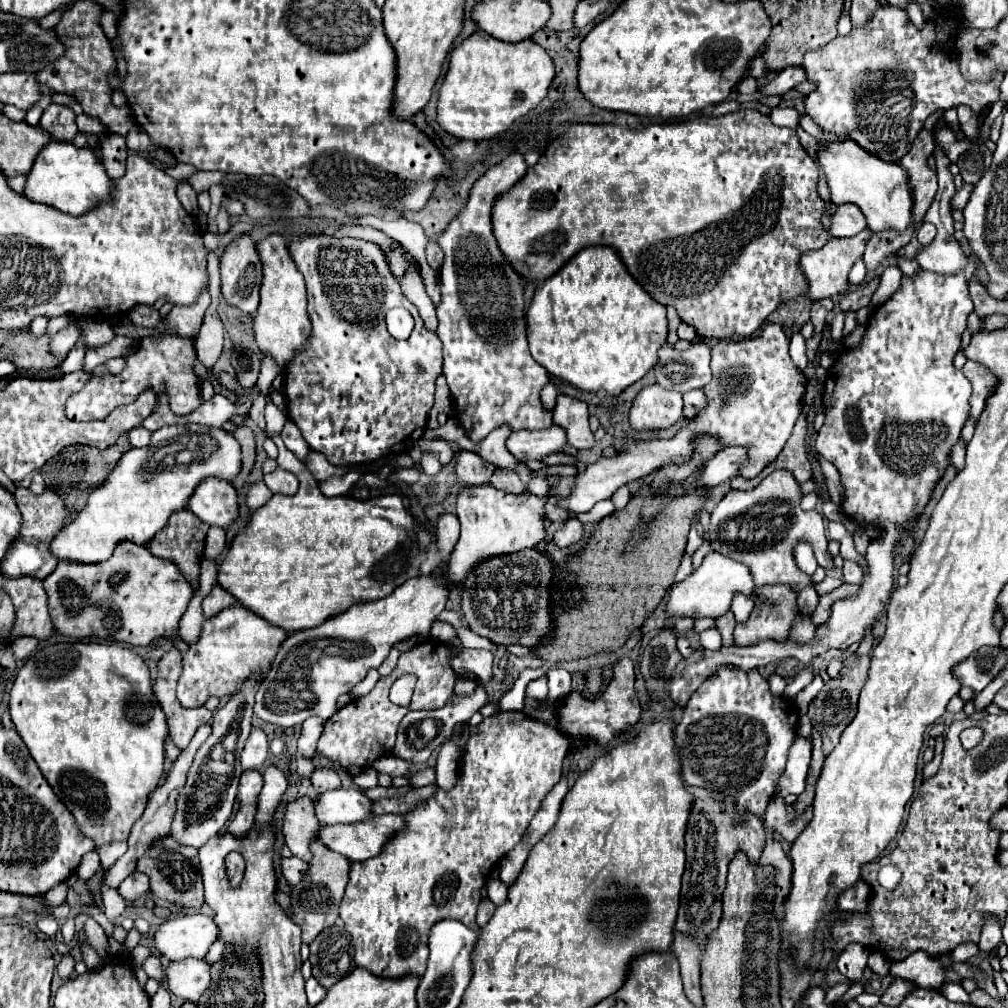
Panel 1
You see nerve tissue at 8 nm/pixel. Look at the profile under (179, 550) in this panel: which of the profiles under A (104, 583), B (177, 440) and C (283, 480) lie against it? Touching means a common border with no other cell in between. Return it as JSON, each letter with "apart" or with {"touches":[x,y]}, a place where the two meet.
{"A":{"touches":[172,561]},"B":{"touches":[167,523]},"C":"apart"}

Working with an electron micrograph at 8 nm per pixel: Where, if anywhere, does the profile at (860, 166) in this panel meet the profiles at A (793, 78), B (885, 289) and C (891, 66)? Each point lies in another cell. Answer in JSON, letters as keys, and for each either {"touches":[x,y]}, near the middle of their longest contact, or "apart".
{"A":"apart","B":"apart","C":{"touches":[872,152]}}

